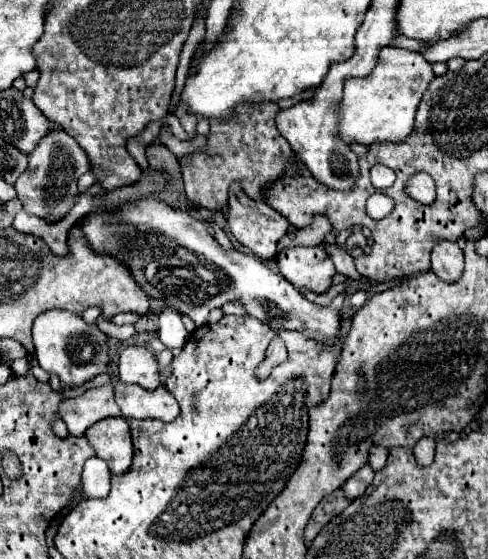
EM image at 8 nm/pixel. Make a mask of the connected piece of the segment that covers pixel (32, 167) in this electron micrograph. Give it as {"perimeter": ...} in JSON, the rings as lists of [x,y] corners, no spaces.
{"perimeter":[[[52,128],[28,156],[30,156],[30,164],[16,182],[18,198],[26,212],[40,216],[48,222],[58,222],[70,212],[72,198],[78,192],[76,182],[82,174],[90,170],[90,160],[72,136],[56,128]]]}

